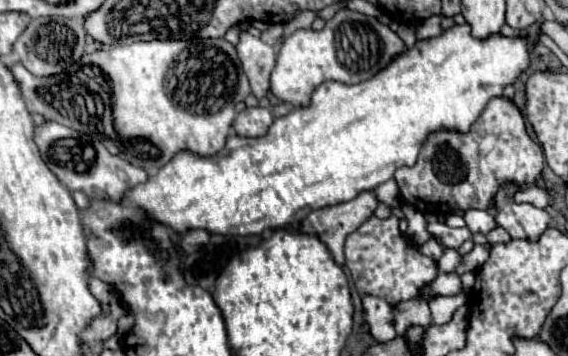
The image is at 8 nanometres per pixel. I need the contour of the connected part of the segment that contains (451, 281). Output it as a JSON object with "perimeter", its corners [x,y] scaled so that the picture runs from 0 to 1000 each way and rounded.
{"perimeter":[[[773,764],[773,775],[759,792],[759,820],[776,831],[805,831],[815,820],[812,775],[805,764]]]}

